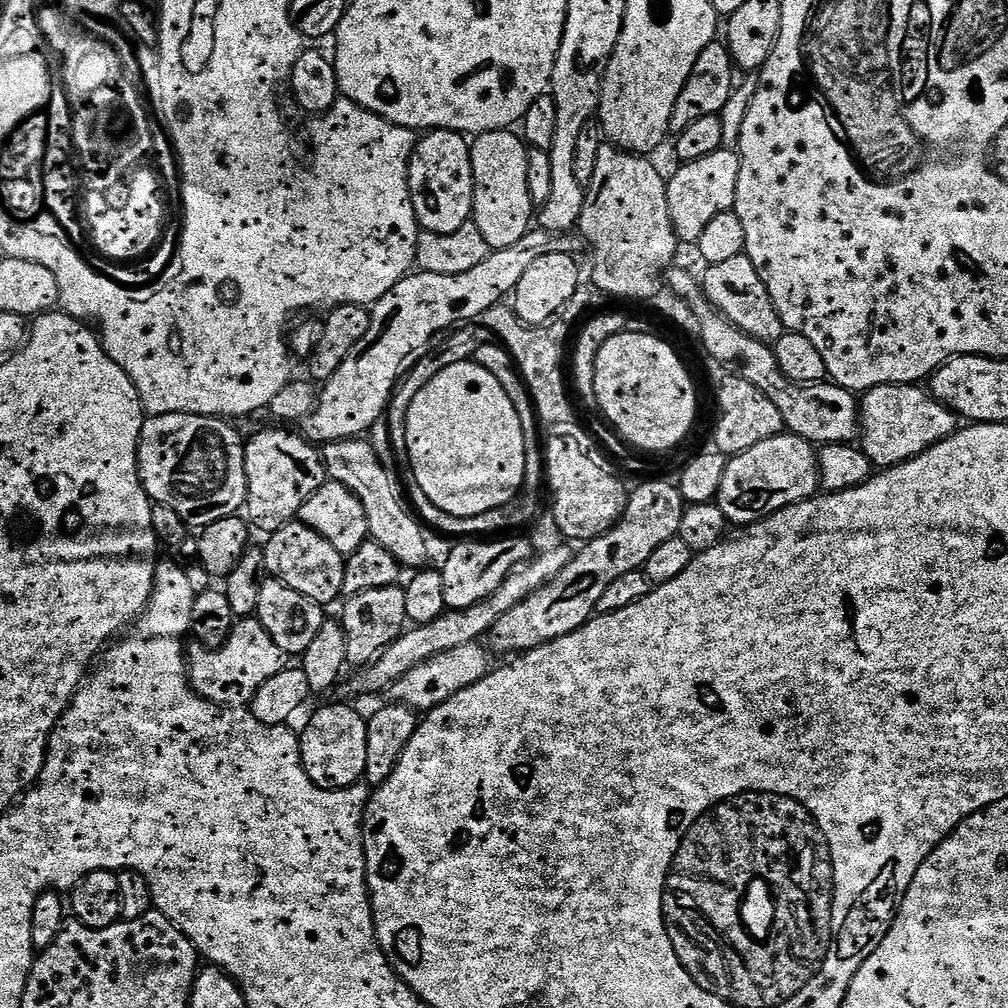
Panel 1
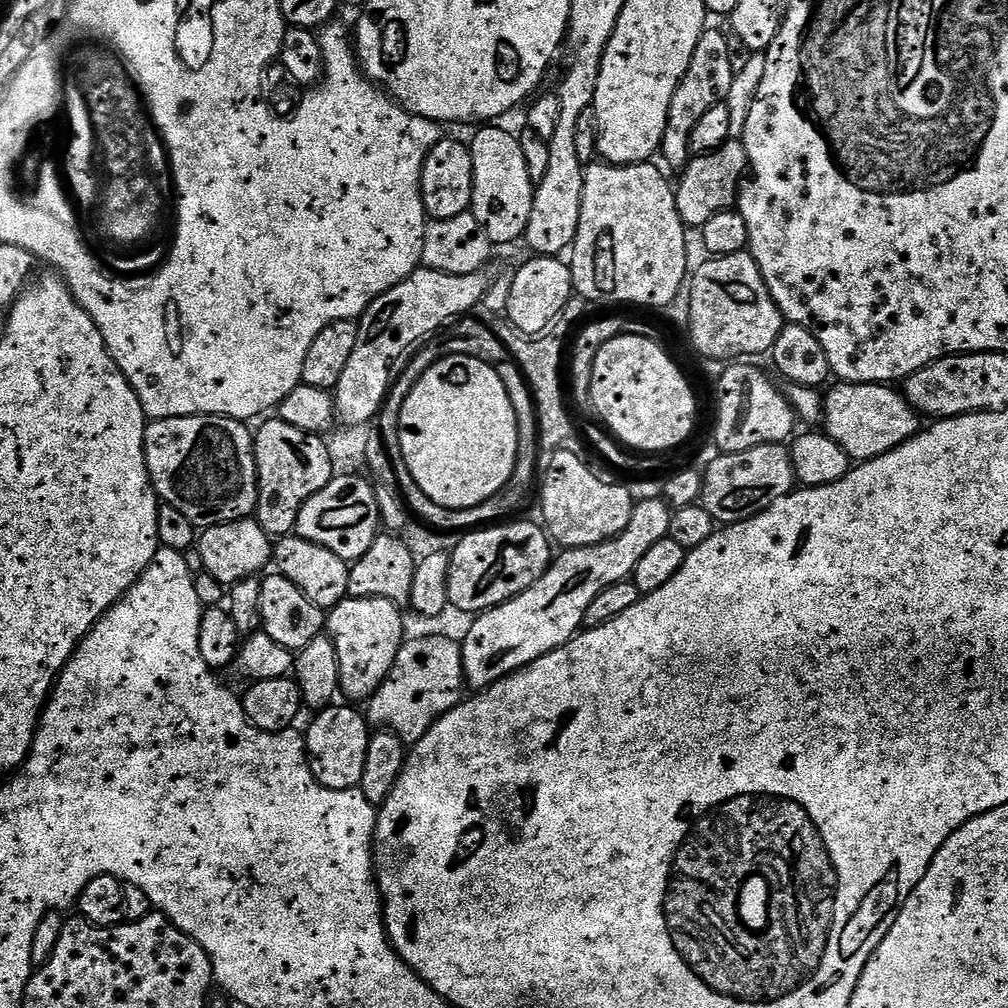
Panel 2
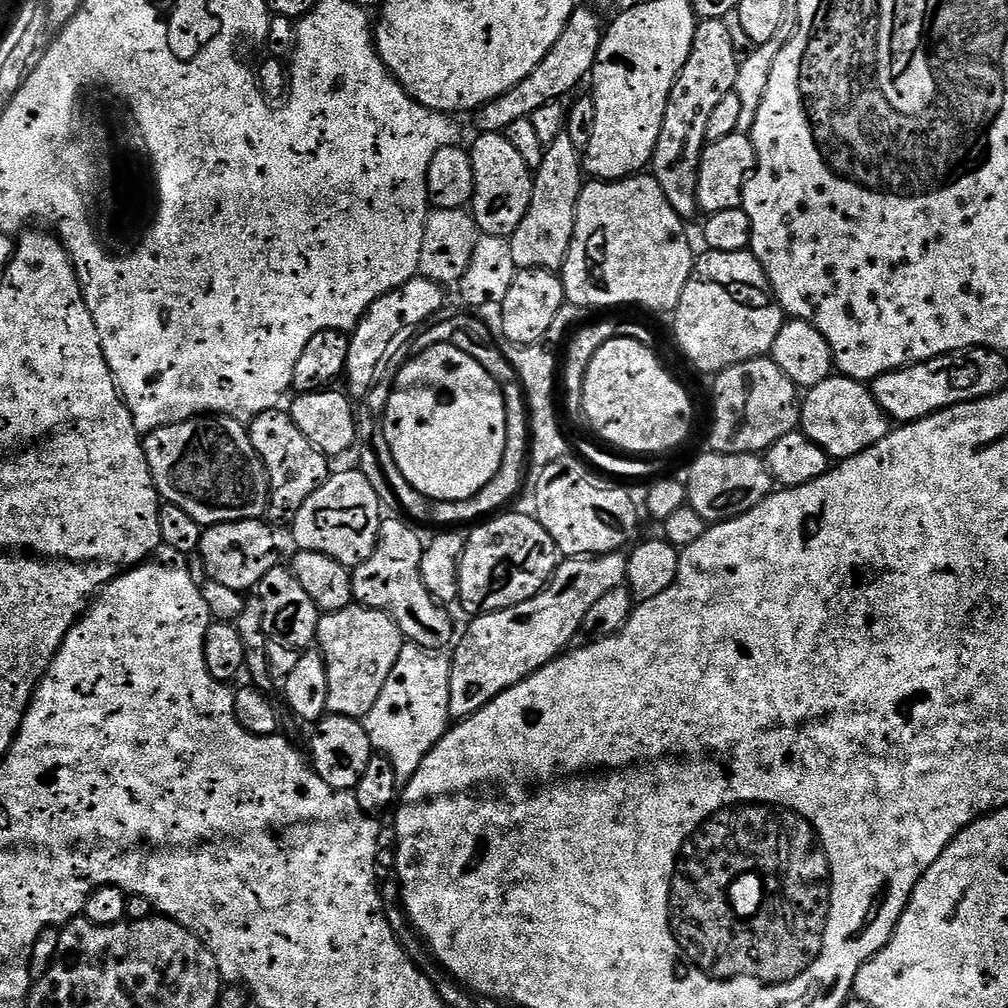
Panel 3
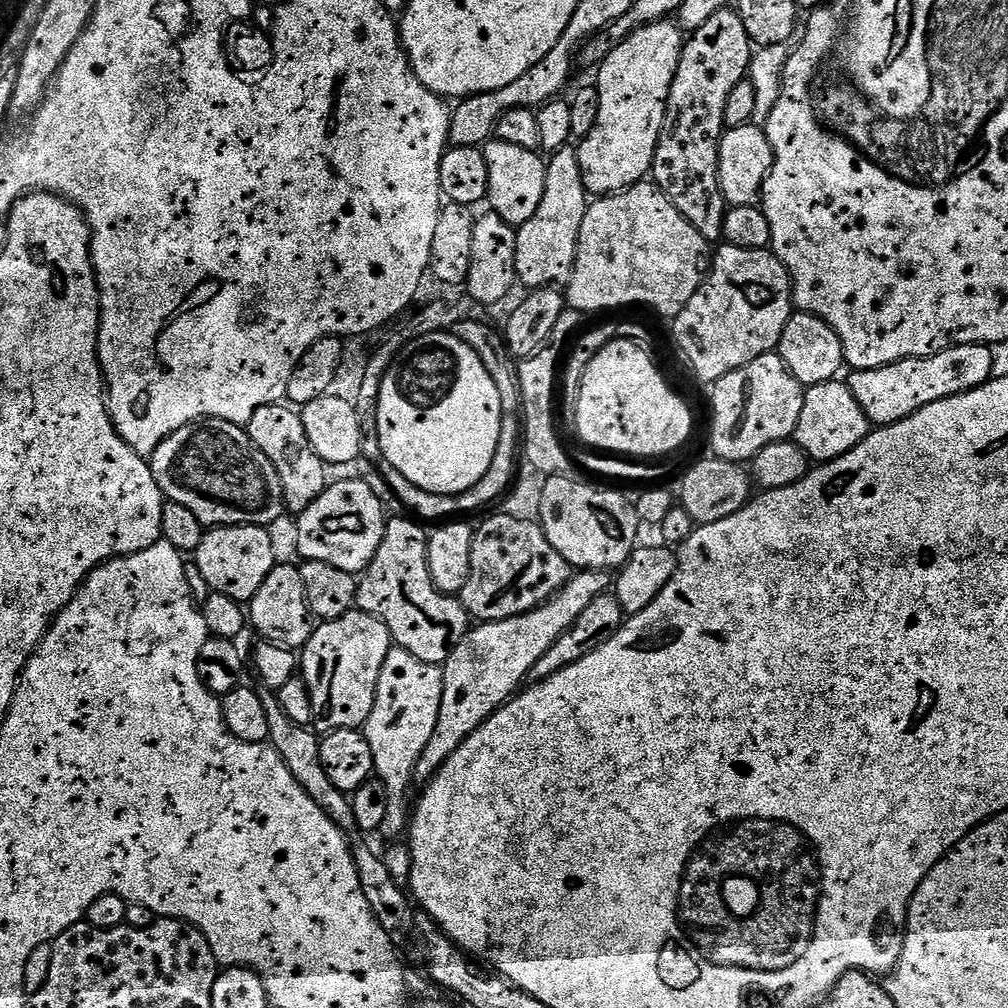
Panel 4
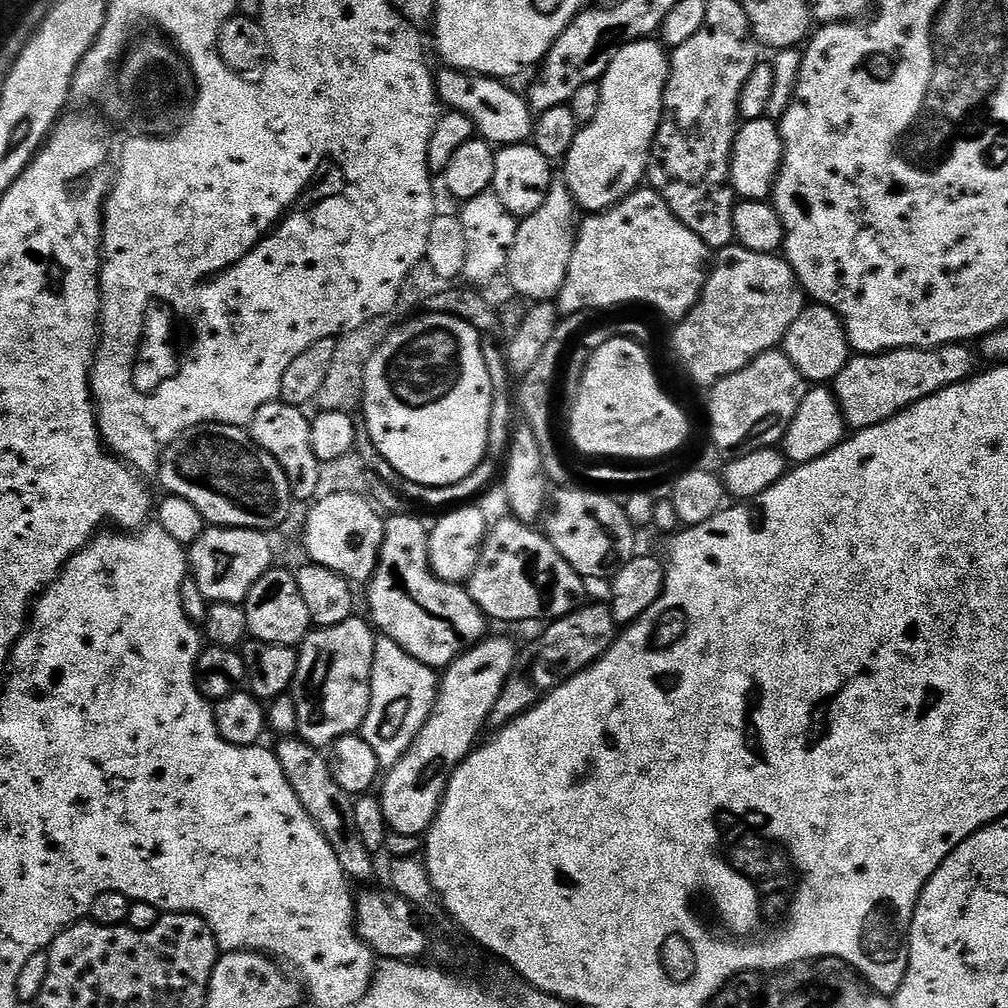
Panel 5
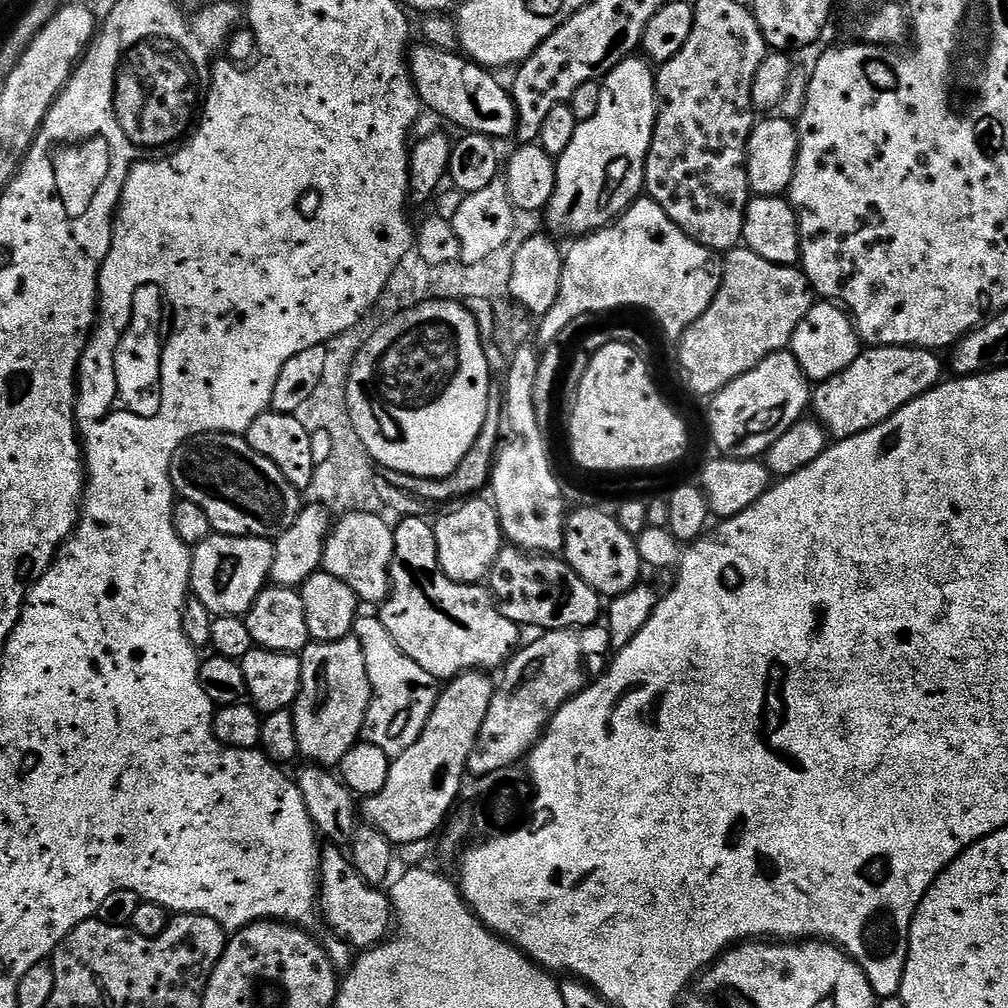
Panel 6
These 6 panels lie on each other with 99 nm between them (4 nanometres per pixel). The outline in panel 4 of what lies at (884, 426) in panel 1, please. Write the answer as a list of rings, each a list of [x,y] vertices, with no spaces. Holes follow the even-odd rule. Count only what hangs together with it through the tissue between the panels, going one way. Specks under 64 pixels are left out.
[[[839,379],[827,380],[821,384],[813,384],[805,391],[802,415],[798,418],[794,439],[797,446],[808,455],[809,461],[837,460],[842,454],[854,450],[858,442],[867,438],[869,431],[868,415],[858,404],[858,398],[847,383]]]

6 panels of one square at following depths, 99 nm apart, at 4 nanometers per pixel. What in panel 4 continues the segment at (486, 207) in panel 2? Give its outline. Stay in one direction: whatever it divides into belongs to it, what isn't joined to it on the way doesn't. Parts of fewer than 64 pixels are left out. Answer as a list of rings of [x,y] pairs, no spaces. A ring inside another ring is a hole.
[[[499,138],[483,145],[482,151],[484,168],[488,171],[488,208],[511,226],[525,224],[542,200],[546,180],[545,157],[539,151],[531,152],[522,146],[510,146],[510,142]]]

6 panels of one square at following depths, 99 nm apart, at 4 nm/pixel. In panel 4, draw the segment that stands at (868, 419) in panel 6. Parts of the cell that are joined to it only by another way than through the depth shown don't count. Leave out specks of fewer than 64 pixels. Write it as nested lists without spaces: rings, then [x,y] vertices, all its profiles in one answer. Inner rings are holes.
[[[954,344],[933,356],[909,356],[907,360],[899,360],[881,368],[862,368],[853,371],[852,377],[847,377],[846,383],[873,425],[893,424],[902,422],[902,418],[910,418],[910,414],[922,410],[922,406],[930,406],[930,402],[969,392],[993,379],[997,369],[995,370],[996,360],[992,357],[992,352],[993,349],[987,344]]]

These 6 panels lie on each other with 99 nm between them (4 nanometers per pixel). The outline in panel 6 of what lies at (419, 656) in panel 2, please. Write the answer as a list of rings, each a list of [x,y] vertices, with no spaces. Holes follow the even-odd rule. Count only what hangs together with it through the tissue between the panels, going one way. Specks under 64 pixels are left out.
[[[357,615],[354,635],[362,646],[362,655],[366,658],[366,674],[370,674],[372,687],[372,701],[364,719],[366,740],[387,752],[389,757],[395,758],[414,746],[414,742],[418,742],[436,705],[438,682],[426,674],[426,670],[422,670],[414,658],[398,650],[394,638],[390,638],[390,630],[386,630],[379,615]]]

